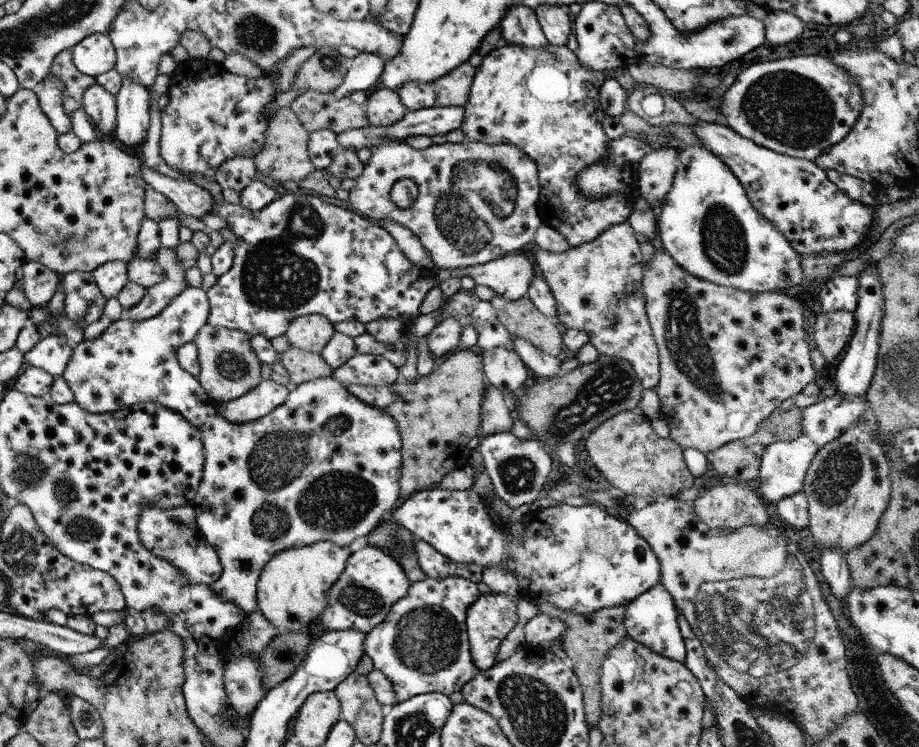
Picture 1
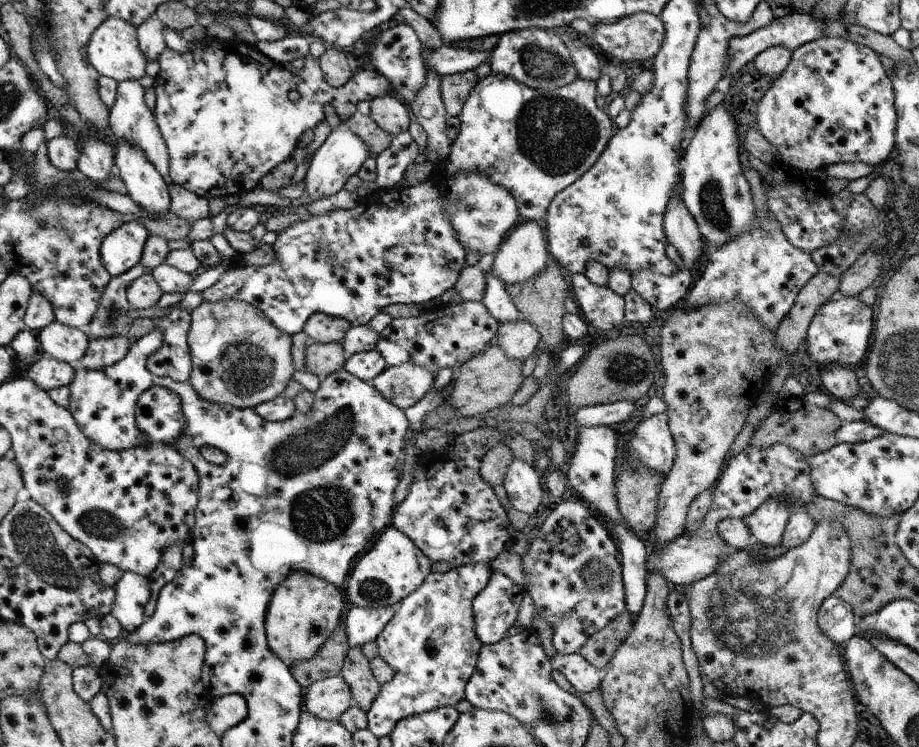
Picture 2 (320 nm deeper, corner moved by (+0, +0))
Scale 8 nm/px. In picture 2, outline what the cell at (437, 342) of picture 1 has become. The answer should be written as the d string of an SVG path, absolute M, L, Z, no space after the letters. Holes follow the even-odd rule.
M402 364L388 367L370 383L388 402L394 403L400 410L406 410L433 389L436 375L434 370L426 366Z

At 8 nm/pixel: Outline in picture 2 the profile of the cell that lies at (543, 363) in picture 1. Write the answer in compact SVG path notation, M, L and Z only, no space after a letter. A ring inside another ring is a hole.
M492 271L486 274L486 290L481 303L499 324L524 320L523 315L513 303L509 286L505 285L498 276L494 276Z

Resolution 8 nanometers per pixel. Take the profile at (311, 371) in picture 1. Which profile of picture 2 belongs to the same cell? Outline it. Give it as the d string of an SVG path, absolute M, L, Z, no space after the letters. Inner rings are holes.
M310 342L306 348L306 372L321 379L339 372L346 365L347 356L342 343L318 344Z

